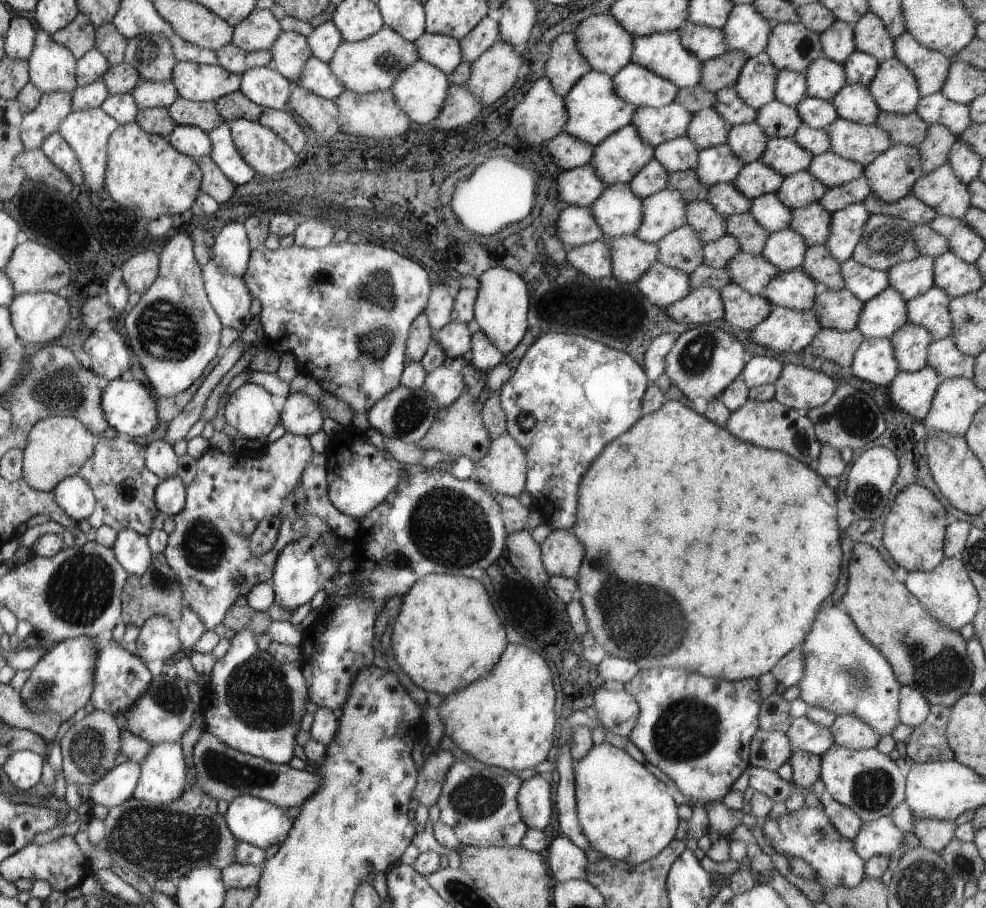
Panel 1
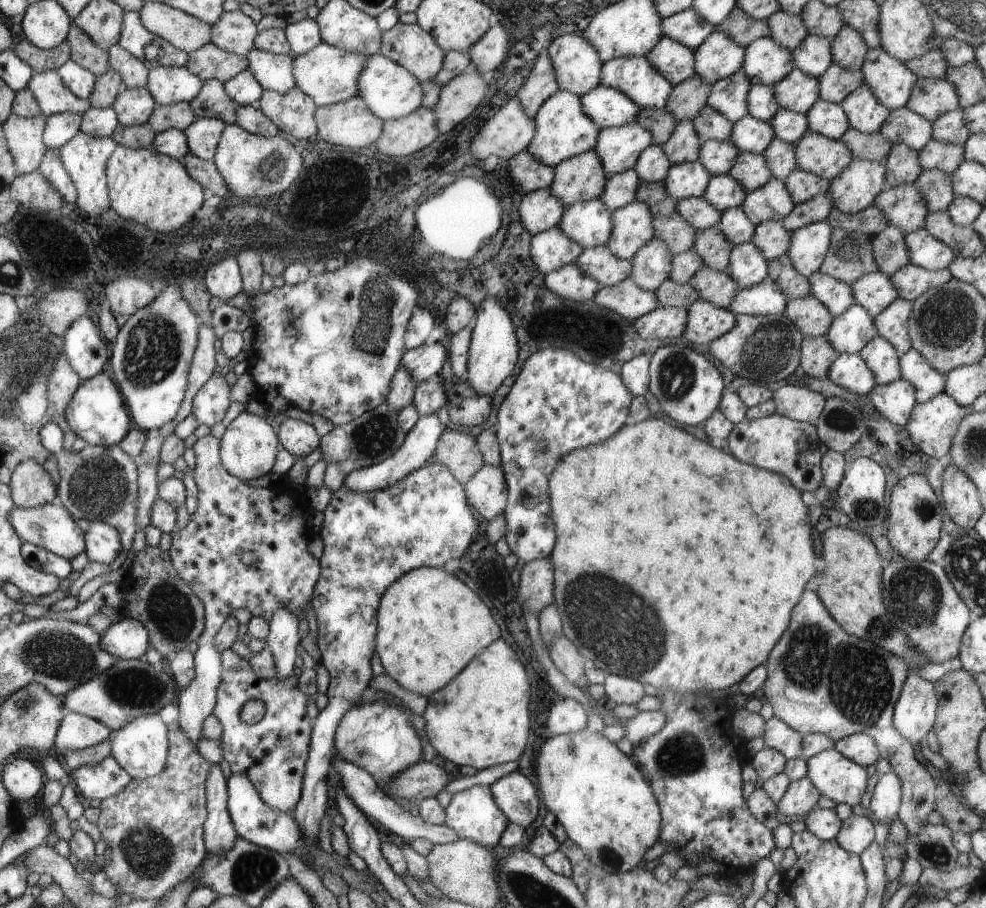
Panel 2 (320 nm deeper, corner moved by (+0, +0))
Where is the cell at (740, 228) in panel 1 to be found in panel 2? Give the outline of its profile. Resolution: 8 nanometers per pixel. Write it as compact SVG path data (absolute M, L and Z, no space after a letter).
M718 226L698 229L693 241L692 249L702 259L704 267L722 272L727 270L729 256L734 246L726 240Z

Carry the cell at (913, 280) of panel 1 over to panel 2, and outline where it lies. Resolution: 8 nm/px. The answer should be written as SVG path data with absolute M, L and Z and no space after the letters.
M879 270L861 276L851 284L851 289L854 302L862 305L872 318L900 297L890 277Z

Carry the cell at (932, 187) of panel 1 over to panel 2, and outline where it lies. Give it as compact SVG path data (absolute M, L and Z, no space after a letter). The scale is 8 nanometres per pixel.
M903 184L880 191L873 204L887 218L888 226L899 228L905 235L921 229L929 212L923 194L913 185Z

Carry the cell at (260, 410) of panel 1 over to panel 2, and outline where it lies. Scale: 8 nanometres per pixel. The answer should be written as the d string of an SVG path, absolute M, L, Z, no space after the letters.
M244 411L240 413L229 426L221 440L221 455L225 469L236 478L243 481L260 478L268 474L276 462L276 452L278 452L278 438L272 426L265 418L252 415Z

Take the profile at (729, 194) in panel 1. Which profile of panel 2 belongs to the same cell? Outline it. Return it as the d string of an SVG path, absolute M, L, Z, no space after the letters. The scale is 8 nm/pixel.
M690 197L676 201L675 213L696 230L717 226L720 222L722 213L702 197Z

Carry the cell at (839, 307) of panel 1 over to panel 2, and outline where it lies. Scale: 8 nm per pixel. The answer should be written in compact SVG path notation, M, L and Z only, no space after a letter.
M812 295L788 299L783 312L804 337L825 335L833 321L832 313Z

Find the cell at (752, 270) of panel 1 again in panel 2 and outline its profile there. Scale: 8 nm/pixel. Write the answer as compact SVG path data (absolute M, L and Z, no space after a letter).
M700 267L687 280L687 284L699 292L699 298L711 302L721 309L728 308L740 291L735 280L732 280L725 272L712 270L708 267Z

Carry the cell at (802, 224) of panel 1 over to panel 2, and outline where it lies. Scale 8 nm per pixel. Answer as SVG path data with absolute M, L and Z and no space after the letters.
M768 221L757 225L751 243L761 250L768 261L787 254L791 232L781 225L781 221Z

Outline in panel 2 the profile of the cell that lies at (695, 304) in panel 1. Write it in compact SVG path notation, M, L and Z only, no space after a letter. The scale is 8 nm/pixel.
M658 307L632 322L633 329L643 339L674 340L683 336L688 318L687 309Z

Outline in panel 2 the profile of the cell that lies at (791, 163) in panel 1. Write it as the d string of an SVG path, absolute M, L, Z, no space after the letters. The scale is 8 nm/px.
M742 152L736 157L727 174L736 179L747 192L762 186L772 178L762 155Z

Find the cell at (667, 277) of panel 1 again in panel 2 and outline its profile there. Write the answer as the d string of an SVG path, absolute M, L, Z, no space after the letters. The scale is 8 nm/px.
M630 277L616 285L601 288L593 301L630 322L658 308L656 293L642 290Z

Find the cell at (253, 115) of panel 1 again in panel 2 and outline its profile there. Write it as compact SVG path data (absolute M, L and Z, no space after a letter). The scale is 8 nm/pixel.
M205 80L201 92L190 101L190 106L199 119L219 119L227 125L235 123L236 104L226 94L221 80Z

